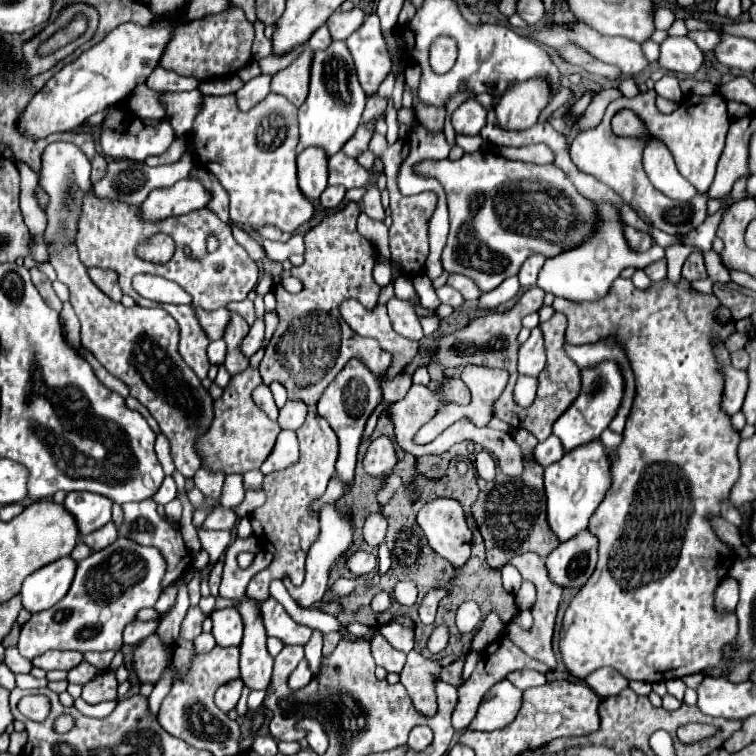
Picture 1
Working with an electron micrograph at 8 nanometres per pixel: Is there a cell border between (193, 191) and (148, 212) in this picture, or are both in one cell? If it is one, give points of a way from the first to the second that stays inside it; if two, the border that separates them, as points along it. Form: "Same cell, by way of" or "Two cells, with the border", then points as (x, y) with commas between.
Same cell, by way of (167, 205), (149, 212)

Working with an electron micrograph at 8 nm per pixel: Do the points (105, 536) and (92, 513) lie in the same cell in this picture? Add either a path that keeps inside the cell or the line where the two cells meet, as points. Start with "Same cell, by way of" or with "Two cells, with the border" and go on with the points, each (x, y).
Two cells, with the border (80, 538), (84, 537), (85, 535), (91, 534), (92, 532), (99, 530), (100, 528), (103, 528), (106, 524), (108, 524), (108, 522), (112, 521)

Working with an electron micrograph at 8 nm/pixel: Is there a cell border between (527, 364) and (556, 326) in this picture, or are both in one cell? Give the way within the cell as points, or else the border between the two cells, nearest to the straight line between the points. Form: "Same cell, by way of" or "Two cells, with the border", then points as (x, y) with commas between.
Two cells, with the border (537, 378), (538, 376), (540, 376), (540, 372), (542, 372), (542, 370), (546, 368), (547, 362), (544, 335), (539, 327)

